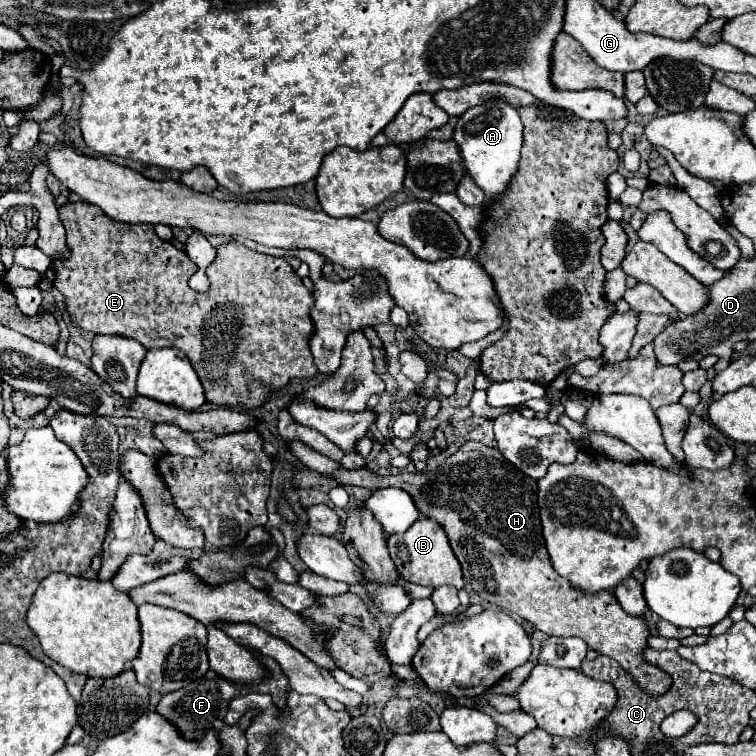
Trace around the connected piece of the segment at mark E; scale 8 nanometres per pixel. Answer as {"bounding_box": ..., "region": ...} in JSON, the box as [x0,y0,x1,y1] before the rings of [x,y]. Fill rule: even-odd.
{"bounding_box":[53,201,317,409],"region":[[[83,201],[63,205],[59,209],[59,217],[61,217],[61,223],[63,223],[65,231],[67,231],[67,245],[71,249],[71,257],[67,261],[57,261],[55,263],[55,283],[53,285],[65,295],[65,303],[67,303],[67,311],[71,315],[71,321],[77,327],[81,327],[83,331],[89,331],[93,335],[123,335],[123,337],[139,341],[145,349],[155,349],[155,347],[177,347],[177,349],[181,349],[189,357],[195,373],[199,375],[199,381],[201,381],[201,385],[205,389],[207,403],[213,405],[213,407],[215,405],[231,405],[229,401],[235,401],[235,405],[239,405],[243,409],[255,409],[255,407],[263,405],[263,401],[271,395],[271,391],[277,391],[277,389],[285,387],[291,379],[295,379],[295,377],[309,379],[309,377],[313,377],[317,373],[313,357],[311,357],[311,351],[309,351],[309,337],[311,337],[311,319],[309,319],[311,291],[303,285],[303,281],[297,277],[295,269],[285,259],[251,251],[249,247],[245,247],[239,241],[229,241],[229,243],[217,247],[217,257],[207,267],[207,277],[211,281],[209,291],[207,293],[197,293],[197,291],[193,291],[187,285],[189,277],[197,271],[197,265],[187,257],[187,253],[179,251],[173,243],[161,241],[155,235],[153,225],[129,225],[129,223],[115,221],[115,219],[107,217],[97,205],[87,205]]]}

